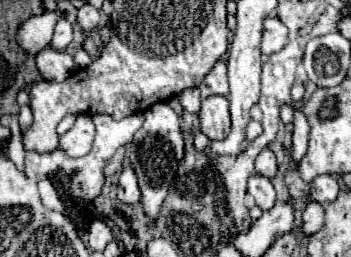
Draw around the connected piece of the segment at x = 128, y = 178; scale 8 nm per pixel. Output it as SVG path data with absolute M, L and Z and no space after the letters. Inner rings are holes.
M123 169L119 175L119 199L123 203L139 203L141 191L137 185L137 175L133 169Z

